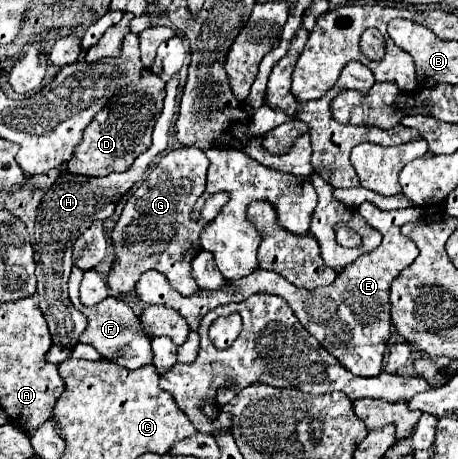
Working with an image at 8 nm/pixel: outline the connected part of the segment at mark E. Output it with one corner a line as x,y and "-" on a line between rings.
362,203
358,207
360,215
372,225
376,231
382,233
382,245
376,247
372,253
366,253
364,257
356,259
354,263
346,265
336,281
328,287
316,287
312,291
308,289
298,289
292,287
284,277
272,271
264,269
254,269
248,277
236,279
236,281
226,281
220,289
216,291
200,291
190,297
184,297
176,293
166,277
156,271
146,271
136,283
136,295
142,303
146,305
164,305
176,309
190,325
190,329
196,329
200,323
200,317
218,305
224,303
240,303
248,299
254,293
276,293
286,299
286,303
292,307
294,315
298,321
308,329
318,343
332,353
342,367
350,369
350,373
358,377
374,377
382,371
382,361
384,353
388,349
388,339
390,339
390,283
392,279
418,257
418,247
412,243
408,237
400,233
402,225
416,221
418,217
424,215
422,207
408,207
408,209
396,209
396,211
382,211
374,203

